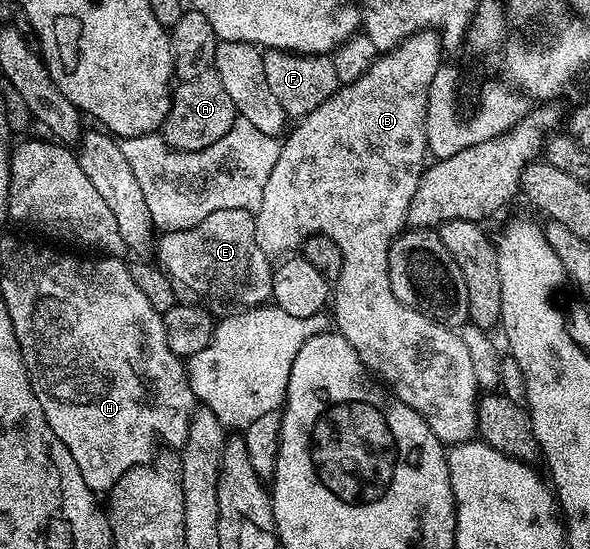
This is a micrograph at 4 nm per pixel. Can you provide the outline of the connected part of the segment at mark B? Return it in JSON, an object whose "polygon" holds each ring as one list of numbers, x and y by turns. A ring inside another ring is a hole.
{"polygon":[[432,29,419,30,415,34,410,34,394,50,386,50,376,58,367,68,367,72,363,72,363,76,359,76,354,82,344,83,330,98,323,100,323,104,319,104,319,108,315,108,315,112,300,119,294,125,297,127,293,131,290,129,284,135,279,160,275,160,275,168,271,168,271,176,267,176,267,188,263,188,263,204,259,204,259,208,255,211,255,236,259,240,259,248,263,248,263,252,270,256,288,255,316,234,331,236,331,240,335,240,335,244,339,244,339,248,343,252,343,272,339,272,339,276,335,280,335,289,331,294,331,318,335,323,336,333,342,334,351,344,351,348,355,348,355,352,366,370,376,375,386,387,391,388,391,392,399,400,403,400,403,404,407,404,412,410,419,412,419,416,423,416,423,420,431,428,431,432,435,432,435,436,441,443,456,444,470,441,478,433,479,387,471,365,471,356,467,353,467,344,463,344,460,333,456,329,440,326,438,322,432,322,427,316,407,308,407,304,400,302,395,296,395,292,391,292,391,280,389,279,389,249,393,239,406,229,411,208,411,196,415,196,415,188,419,188,421,175,427,169,427,161,425,162,429,149,425,135,427,92,431,88,431,80,434,78,435,72,439,72,439,68,443,65,441,54,443,55,441,39]]}

